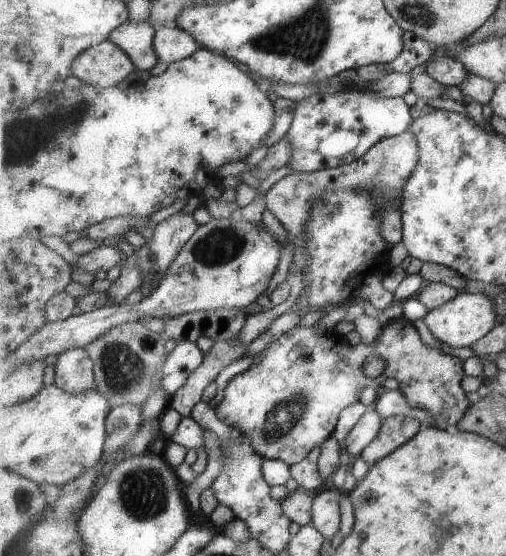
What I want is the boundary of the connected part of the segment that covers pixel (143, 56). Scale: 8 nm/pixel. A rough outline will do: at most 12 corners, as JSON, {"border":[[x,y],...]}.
{"border":[[127,20],[109,39],[133,58],[138,70],[160,60],[157,30],[149,21]]}

